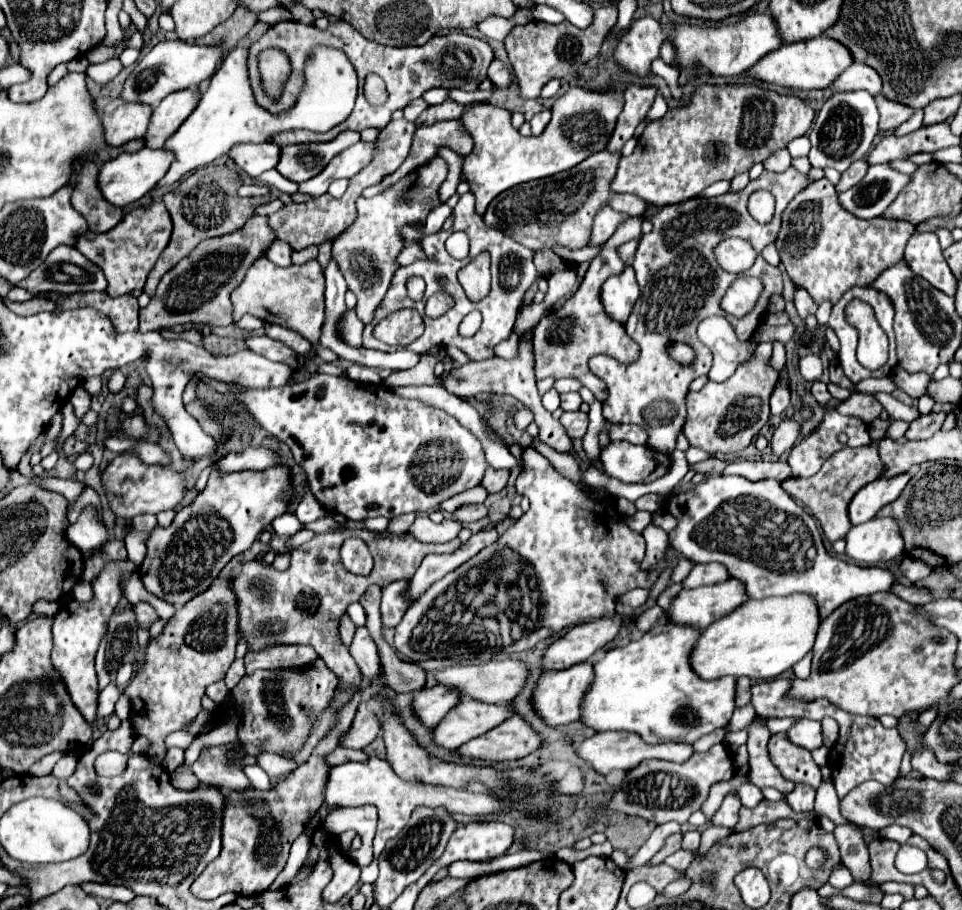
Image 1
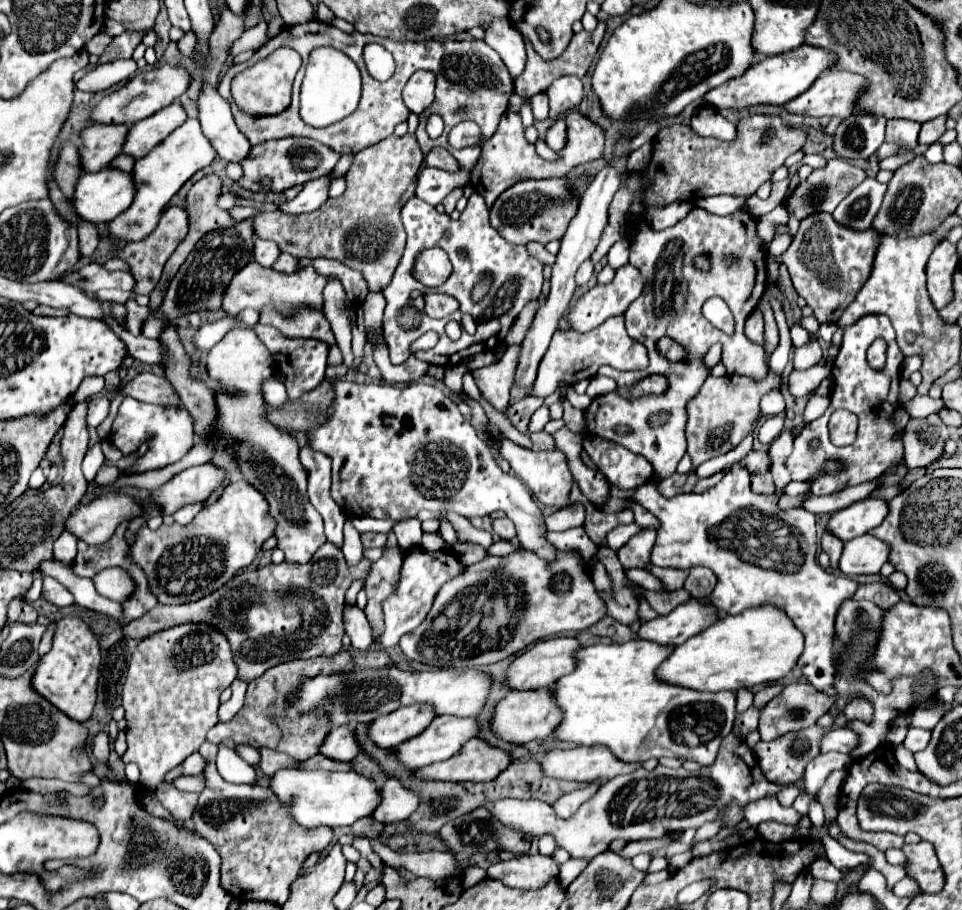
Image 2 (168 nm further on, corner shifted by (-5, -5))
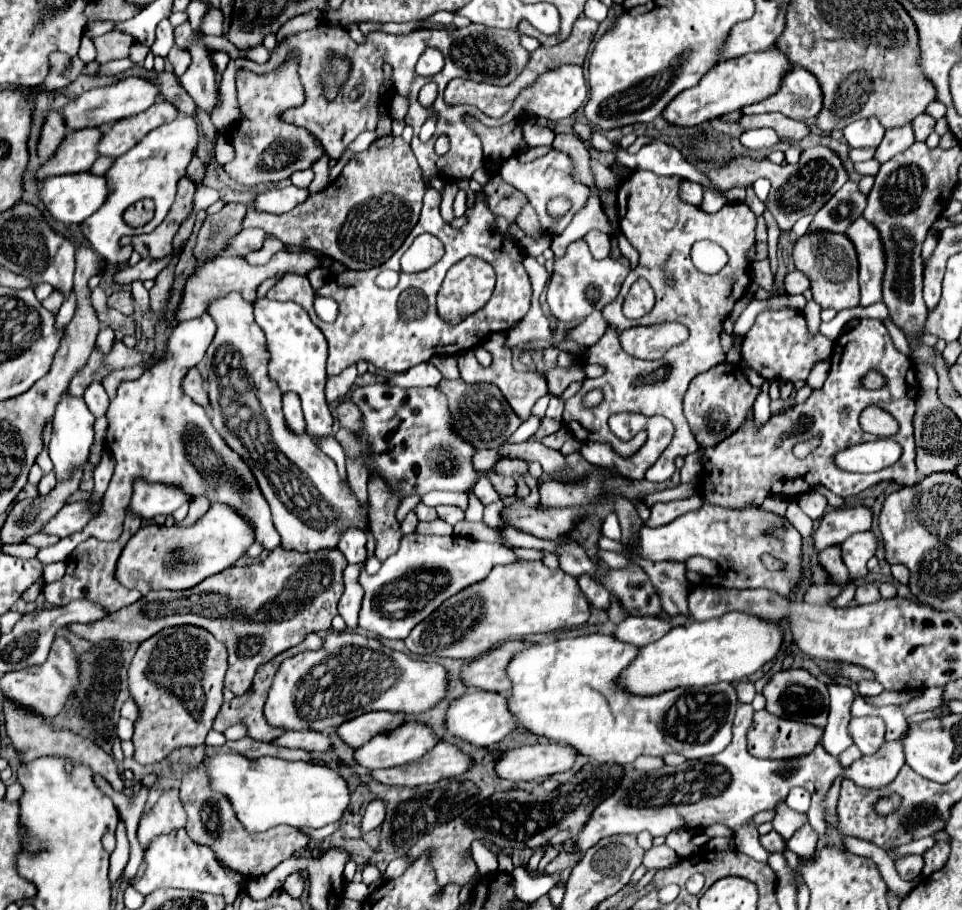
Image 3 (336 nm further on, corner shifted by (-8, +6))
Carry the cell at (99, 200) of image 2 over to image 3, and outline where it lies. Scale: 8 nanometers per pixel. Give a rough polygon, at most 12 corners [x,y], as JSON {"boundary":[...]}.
{"boundary":[[50,176],[40,196],[62,224],[80,224],[108,198],[106,176]]}

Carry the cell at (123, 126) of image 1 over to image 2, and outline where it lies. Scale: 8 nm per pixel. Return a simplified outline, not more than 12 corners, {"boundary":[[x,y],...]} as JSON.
{"boundary":[[127,125],[81,133],[81,171],[105,169],[121,153]]}

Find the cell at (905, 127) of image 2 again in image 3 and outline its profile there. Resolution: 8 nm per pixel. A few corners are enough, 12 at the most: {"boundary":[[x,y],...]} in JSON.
{"boundary":[[912,124],[888,128],[876,150],[886,162],[914,144]]}

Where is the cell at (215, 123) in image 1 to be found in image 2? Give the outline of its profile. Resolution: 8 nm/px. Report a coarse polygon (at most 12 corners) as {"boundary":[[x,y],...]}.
{"boundary":[[187,119],[137,159],[129,209],[107,223],[115,243],[145,239],[171,197],[215,149]]}

